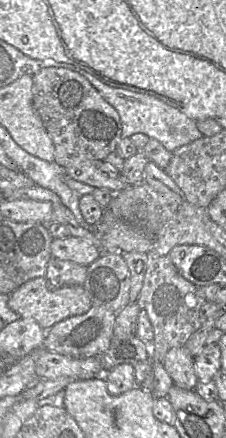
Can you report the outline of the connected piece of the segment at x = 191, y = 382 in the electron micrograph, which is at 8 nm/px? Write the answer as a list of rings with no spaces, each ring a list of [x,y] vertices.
[[[183,346],[170,349],[162,362],[174,385],[194,390],[199,382],[194,368],[194,357]]]

